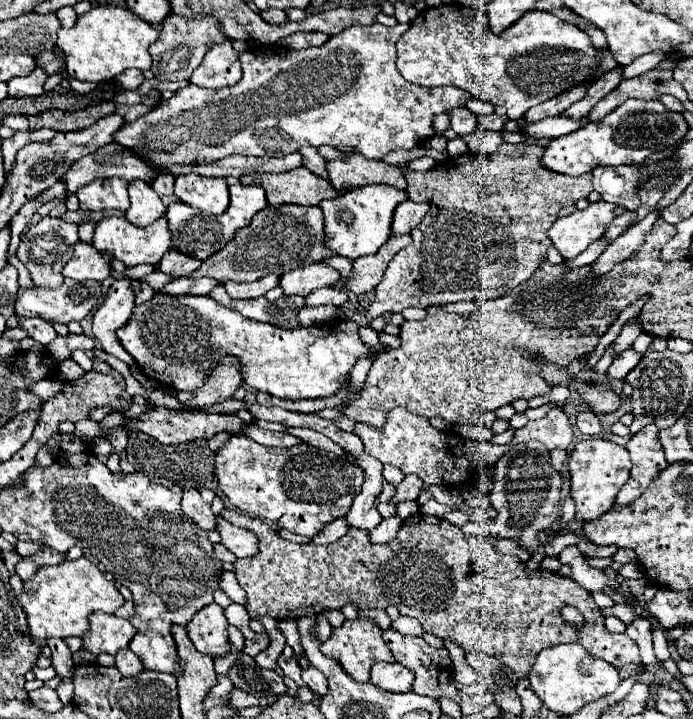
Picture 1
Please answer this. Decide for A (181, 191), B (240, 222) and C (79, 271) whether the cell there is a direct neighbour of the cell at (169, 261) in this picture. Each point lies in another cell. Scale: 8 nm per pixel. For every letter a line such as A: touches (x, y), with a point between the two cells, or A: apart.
A: apart
B: touches (186, 254)
C: apart

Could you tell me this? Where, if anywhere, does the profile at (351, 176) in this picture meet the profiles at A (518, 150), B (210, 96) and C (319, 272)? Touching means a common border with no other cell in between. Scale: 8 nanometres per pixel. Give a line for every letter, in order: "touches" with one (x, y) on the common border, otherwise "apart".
A: touches (405, 180)
B: touches (362, 154)
C: apart

